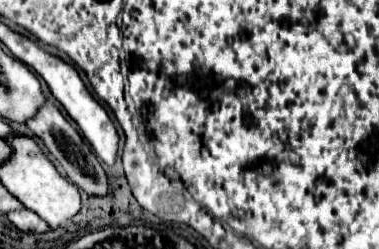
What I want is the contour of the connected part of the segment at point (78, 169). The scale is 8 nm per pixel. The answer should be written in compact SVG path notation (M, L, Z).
M45 106L41 108L41 116L35 116L33 120L29 120L29 130L43 140L45 148L49 150L49 154L63 166L67 178L79 188L83 190L87 196L107 196L109 194L109 180L107 174L103 170L103 166L99 164L97 156L91 152L89 144L83 142L83 138L79 136L79 132L69 124L69 120L59 112L59 108L55 106Z

